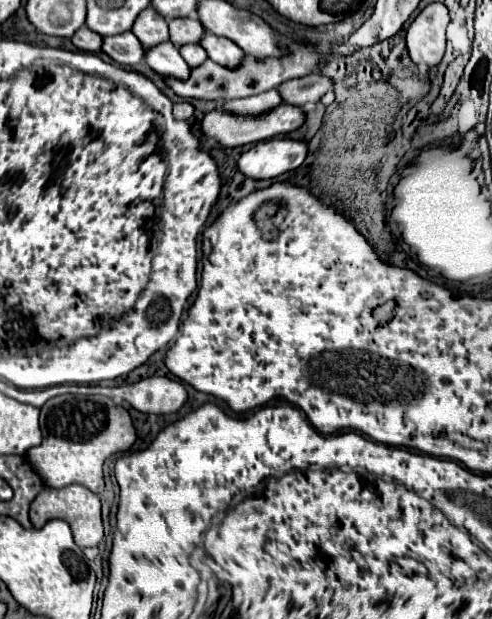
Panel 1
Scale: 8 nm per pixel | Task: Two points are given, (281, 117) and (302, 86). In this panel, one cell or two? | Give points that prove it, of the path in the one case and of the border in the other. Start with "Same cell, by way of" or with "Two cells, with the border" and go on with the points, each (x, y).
Two cells, with the border (284, 102), (289, 103), (289, 105), (293, 104), (294, 106), (305, 108)

